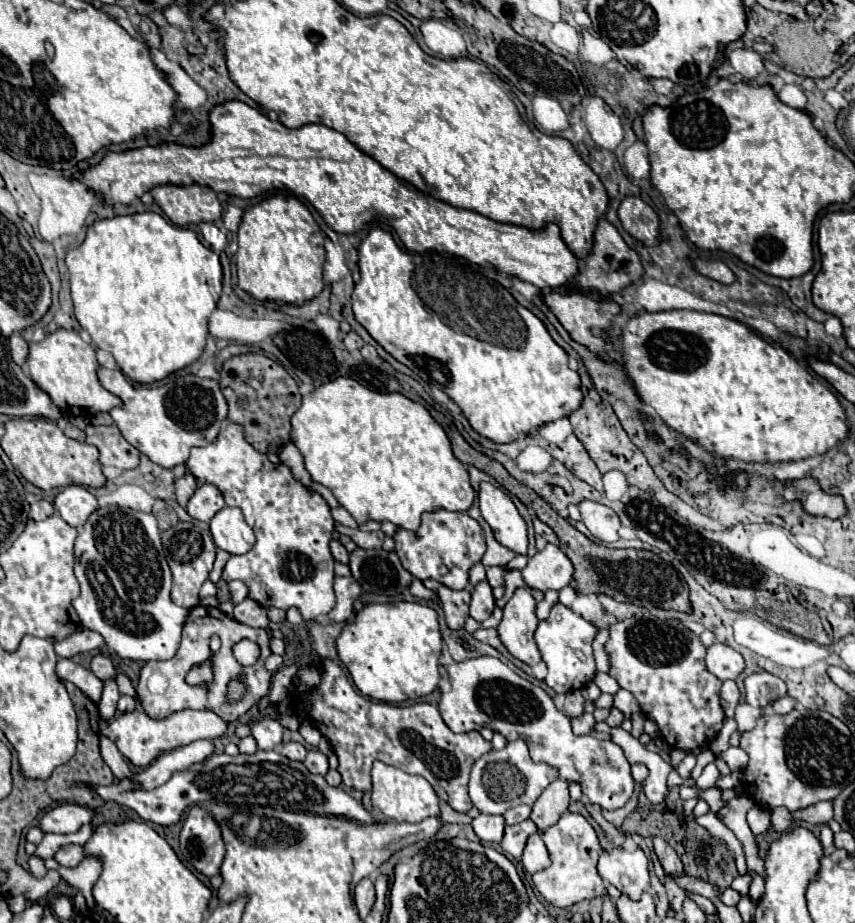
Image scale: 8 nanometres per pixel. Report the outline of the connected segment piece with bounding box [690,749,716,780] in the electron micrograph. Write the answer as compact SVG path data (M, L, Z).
M710 749L700 753L696 757L696 765L690 774L690 778L697 780L697 778L701 775L704 767L706 767L708 763L714 762L715 759L716 757Z

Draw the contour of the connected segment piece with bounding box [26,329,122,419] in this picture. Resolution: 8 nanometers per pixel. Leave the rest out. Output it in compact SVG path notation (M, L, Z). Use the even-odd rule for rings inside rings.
M58 329L46 335L44 341L30 343L30 355L26 365L32 381L50 395L50 399L62 409L62 413L90 419L96 413L110 411L112 407L122 405L116 395L104 391L104 387L100 385L96 375L96 351L90 343L84 343L76 331Z

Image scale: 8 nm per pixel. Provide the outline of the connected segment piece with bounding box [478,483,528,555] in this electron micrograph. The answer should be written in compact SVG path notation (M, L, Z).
M480 483L478 499L480 499L480 513L484 521L490 525L496 541L512 549L514 553L524 555L528 549L526 523L520 517L512 499L492 483Z

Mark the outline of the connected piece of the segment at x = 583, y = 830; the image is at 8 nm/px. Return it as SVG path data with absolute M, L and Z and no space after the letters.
M564 813L556 825L542 831L542 841L550 855L550 867L532 875L532 883L538 893L554 907L570 907L584 899L602 897L606 893L604 883L596 871L600 843L592 825L576 813Z

